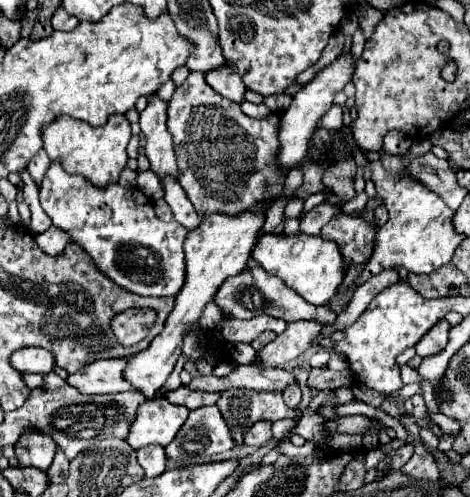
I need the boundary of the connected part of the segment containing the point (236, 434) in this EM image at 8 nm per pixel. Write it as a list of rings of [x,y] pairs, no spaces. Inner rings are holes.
[[[230,389],[224,391],[218,399],[218,409],[232,429],[234,445],[244,443],[244,433],[256,423],[256,421],[278,421],[278,419],[292,419],[298,423],[302,419],[302,411],[286,407],[282,393],[258,393],[248,389]]]

